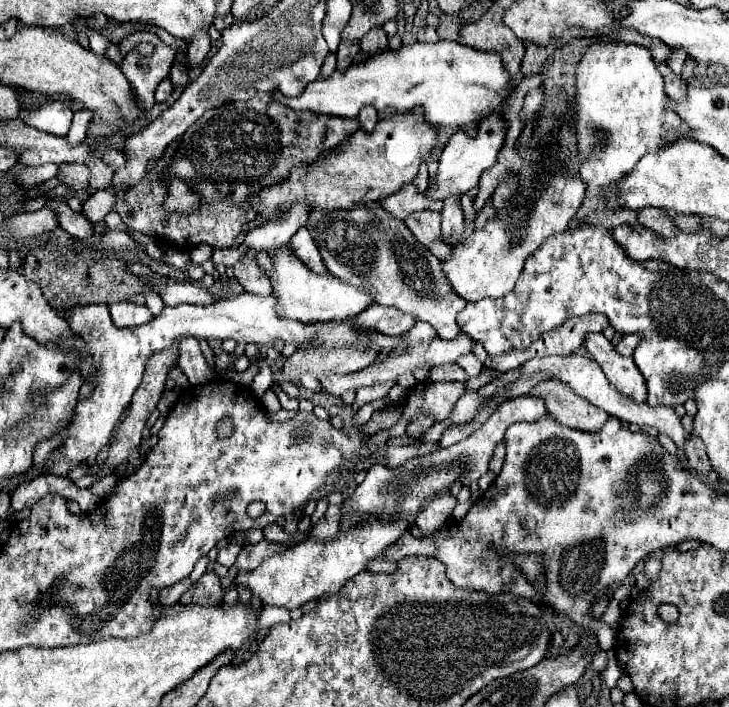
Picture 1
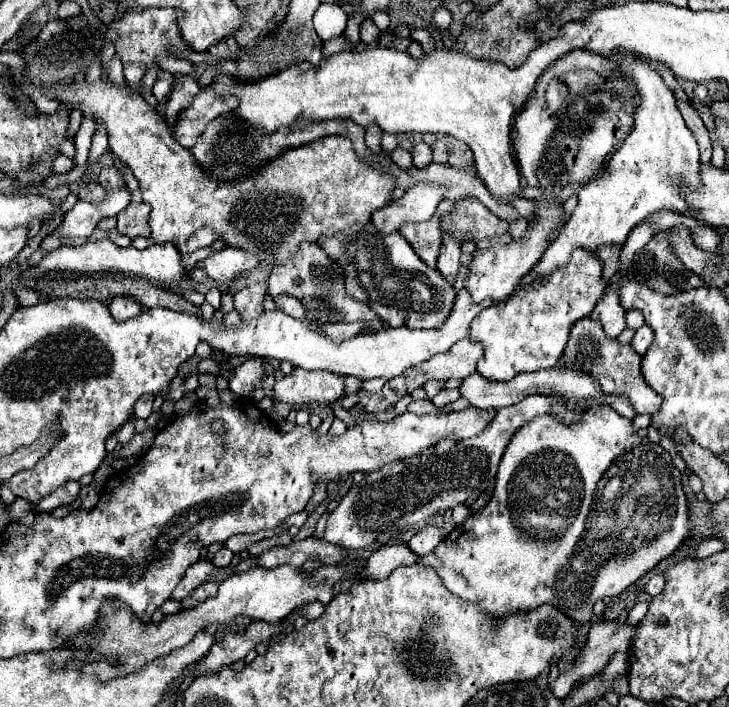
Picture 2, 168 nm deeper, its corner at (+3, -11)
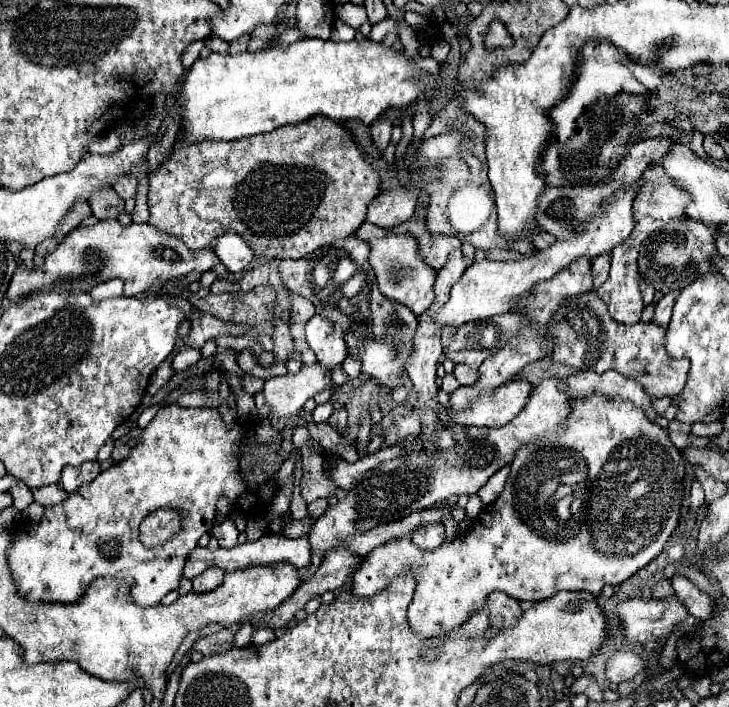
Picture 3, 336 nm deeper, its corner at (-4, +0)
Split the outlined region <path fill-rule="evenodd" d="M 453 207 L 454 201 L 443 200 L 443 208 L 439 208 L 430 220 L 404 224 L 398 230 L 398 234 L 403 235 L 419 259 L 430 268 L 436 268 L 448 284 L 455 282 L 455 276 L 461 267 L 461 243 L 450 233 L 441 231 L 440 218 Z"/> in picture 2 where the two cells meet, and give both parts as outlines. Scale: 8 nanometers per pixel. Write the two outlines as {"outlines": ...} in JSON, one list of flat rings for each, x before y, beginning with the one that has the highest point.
{"outlines":[[[443,200,443,208,437,210,430,220,419,223,404,224,398,230,403,239,413,247,419,259,430,268,436,268,444,232,441,231,440,218,454,207,454,201]],[[445,232,436,263,436,270,441,273,441,276,447,280,448,284,455,282,455,276,457,276,457,272,459,272,459,268,461,267,459,261,460,254,462,254,461,243,452,237,450,233]]]}

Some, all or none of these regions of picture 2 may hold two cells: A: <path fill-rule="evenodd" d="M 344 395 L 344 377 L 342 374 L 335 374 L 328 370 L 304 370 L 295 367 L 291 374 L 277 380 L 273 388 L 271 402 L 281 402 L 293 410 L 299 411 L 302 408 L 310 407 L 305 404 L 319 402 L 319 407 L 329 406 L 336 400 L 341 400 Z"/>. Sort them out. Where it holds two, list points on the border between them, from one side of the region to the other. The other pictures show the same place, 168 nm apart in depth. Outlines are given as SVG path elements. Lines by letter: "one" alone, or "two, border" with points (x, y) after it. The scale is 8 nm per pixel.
A: one

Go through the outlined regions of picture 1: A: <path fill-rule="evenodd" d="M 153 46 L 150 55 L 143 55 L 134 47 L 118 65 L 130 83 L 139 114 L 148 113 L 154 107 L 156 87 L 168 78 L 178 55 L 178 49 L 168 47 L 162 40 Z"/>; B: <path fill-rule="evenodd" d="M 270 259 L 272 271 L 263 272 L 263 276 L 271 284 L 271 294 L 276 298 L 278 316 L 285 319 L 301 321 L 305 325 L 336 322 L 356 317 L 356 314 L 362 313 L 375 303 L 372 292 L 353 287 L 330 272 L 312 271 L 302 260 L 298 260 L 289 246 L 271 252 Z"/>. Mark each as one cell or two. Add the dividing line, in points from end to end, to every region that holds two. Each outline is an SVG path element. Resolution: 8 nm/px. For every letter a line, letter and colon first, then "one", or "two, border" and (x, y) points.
A: one
B: one

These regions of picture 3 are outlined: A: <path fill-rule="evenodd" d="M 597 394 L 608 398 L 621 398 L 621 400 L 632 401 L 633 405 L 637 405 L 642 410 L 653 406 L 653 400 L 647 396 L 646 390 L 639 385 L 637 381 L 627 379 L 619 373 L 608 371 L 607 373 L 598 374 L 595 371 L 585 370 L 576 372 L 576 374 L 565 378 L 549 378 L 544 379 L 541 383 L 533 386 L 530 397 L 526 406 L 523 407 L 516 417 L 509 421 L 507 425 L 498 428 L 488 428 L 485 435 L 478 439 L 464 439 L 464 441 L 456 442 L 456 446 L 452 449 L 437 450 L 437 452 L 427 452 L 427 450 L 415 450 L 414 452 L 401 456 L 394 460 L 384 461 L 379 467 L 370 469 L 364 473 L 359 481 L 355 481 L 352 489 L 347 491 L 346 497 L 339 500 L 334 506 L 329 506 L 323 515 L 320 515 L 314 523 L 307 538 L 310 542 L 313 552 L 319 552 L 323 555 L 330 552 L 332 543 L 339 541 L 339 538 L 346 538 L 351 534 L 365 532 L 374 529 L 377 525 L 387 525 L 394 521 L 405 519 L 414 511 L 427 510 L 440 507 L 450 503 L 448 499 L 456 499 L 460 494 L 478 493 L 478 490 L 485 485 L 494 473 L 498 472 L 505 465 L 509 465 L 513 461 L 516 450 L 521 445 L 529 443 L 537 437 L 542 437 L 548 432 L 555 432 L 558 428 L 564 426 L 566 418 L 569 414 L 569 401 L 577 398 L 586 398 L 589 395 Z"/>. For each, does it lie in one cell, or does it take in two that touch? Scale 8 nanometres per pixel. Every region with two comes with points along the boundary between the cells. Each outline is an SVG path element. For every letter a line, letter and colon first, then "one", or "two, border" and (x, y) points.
A: one

